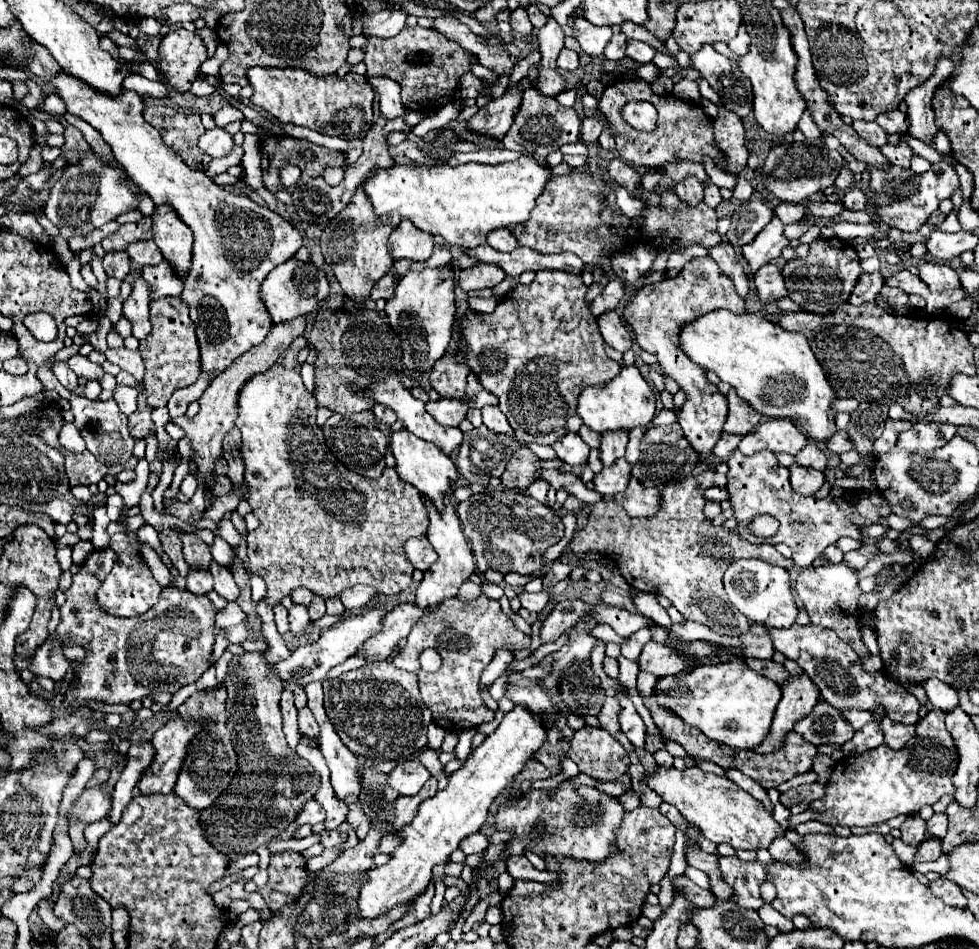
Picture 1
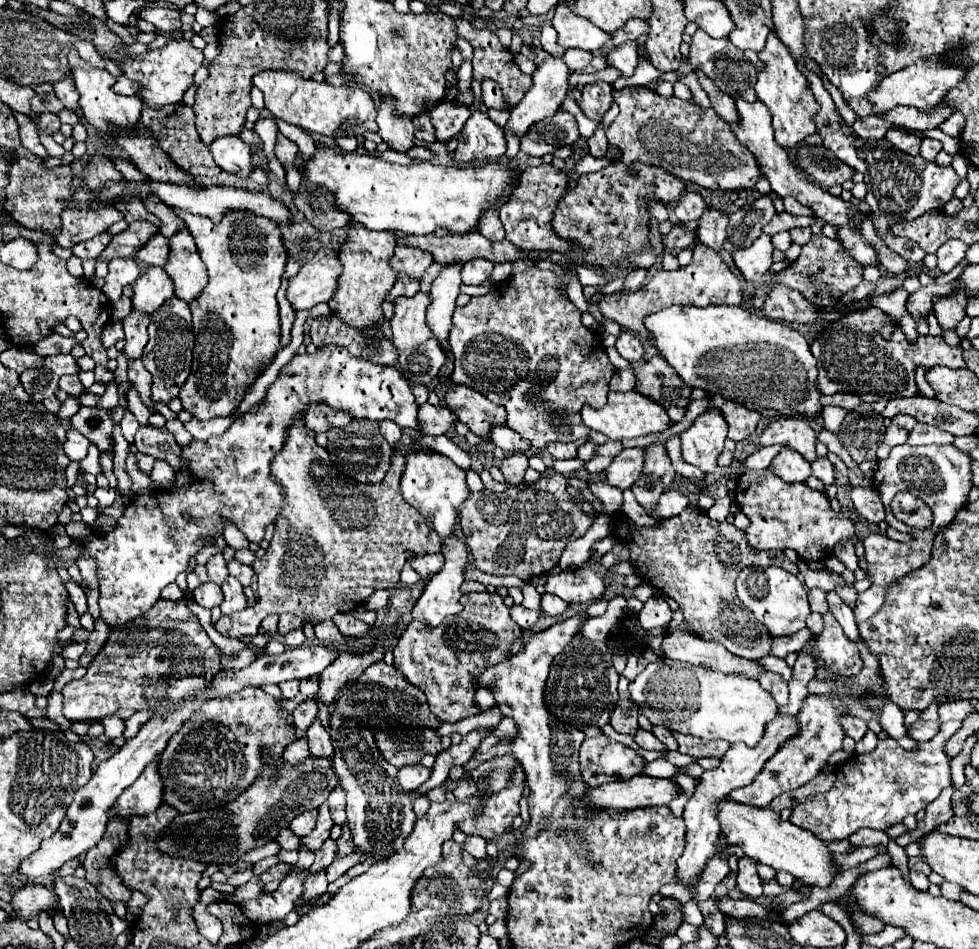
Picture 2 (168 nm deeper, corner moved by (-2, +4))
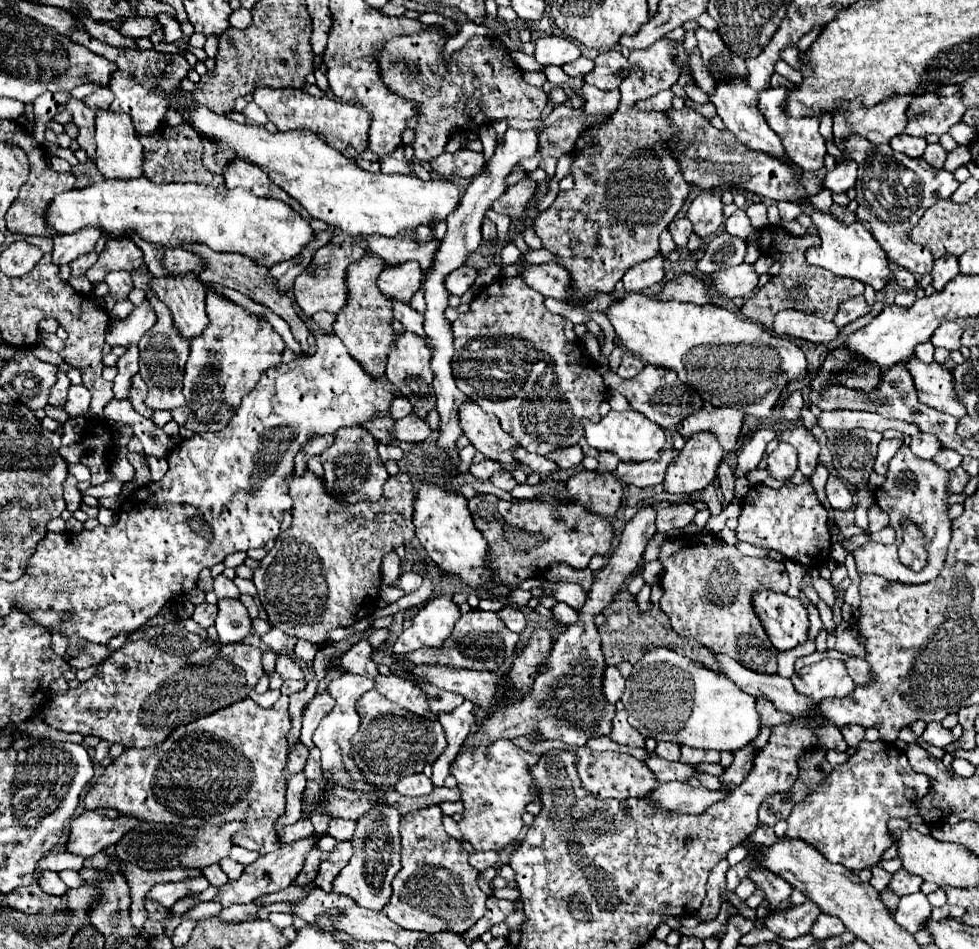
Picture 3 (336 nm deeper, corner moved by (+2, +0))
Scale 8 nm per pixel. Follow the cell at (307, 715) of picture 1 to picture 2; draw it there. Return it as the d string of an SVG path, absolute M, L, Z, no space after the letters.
M315 721L307 729L307 743L309 743L309 757L325 757L325 759L329 759L331 753L333 753L329 733L325 731L325 727L319 721Z

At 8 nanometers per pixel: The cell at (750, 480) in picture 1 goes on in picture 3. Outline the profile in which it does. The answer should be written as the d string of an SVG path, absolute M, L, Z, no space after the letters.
M803 483L799 487L795 485L783 485L781 489L771 489L767 485L753 485L741 505L741 515L739 515L739 527L737 527L737 539L739 541L747 541L755 547L763 547L763 549L775 549L779 551L783 557L797 561L805 567L811 569L819 569L827 563L829 553L831 553L831 533L829 533L829 525L827 525L827 511L825 507L819 503L811 483Z

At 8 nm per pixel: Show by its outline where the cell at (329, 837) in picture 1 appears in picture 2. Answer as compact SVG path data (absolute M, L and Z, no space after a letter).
M327 839L323 847L319 849L319 853L315 853L315 863L309 867L309 873L313 875L313 873L323 871L327 865L333 863L333 859L335 859L335 841Z

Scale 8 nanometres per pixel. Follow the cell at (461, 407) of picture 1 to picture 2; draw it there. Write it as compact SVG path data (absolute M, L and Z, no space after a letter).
M423 403L419 407L417 421L423 435L445 435L453 427L455 415L451 413L449 407L443 407L443 405L435 407L435 405Z

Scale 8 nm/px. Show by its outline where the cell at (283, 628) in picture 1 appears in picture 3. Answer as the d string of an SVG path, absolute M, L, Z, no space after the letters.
M275 627L267 635L263 635L261 639L267 649L273 649L277 653L291 653L297 643L297 637L289 637L281 629L275 629Z

